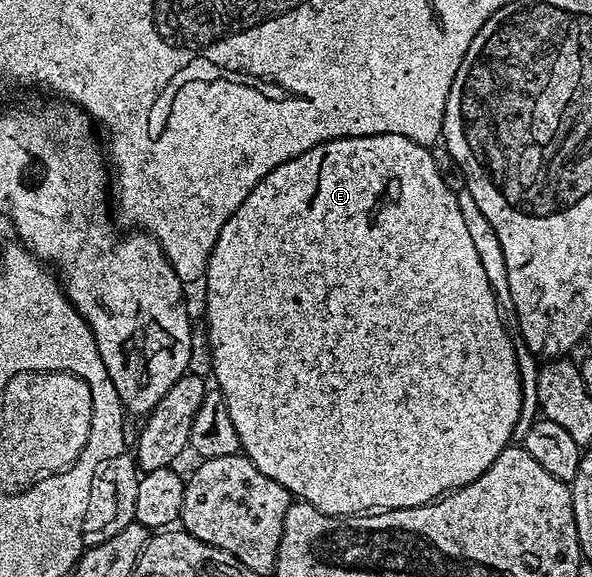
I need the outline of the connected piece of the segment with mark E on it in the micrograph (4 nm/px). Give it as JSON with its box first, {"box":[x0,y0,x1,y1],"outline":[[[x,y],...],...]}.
{"box":[205,134,523,516],"outline":[[[370,134],[360,138],[334,138],[328,142],[317,144],[309,148],[301,156],[273,168],[269,176],[265,176],[241,200],[241,208],[225,220],[221,232],[217,236],[217,244],[213,244],[213,252],[209,256],[209,264],[205,275],[207,282],[207,332],[208,344],[211,351],[211,374],[215,378],[214,385],[222,394],[225,404],[229,408],[229,416],[233,420],[233,428],[237,428],[237,436],[242,453],[265,476],[277,480],[296,499],[308,502],[313,508],[332,516],[354,516],[368,512],[381,510],[404,510],[405,508],[417,508],[427,502],[449,494],[453,490],[460,490],[462,486],[473,484],[477,476],[481,476],[501,456],[505,447],[512,445],[515,438],[515,429],[519,413],[523,407],[523,381],[519,375],[520,355],[515,355],[515,346],[507,335],[505,319],[500,316],[497,308],[497,300],[493,296],[493,288],[489,284],[487,269],[481,264],[481,256],[477,247],[473,244],[473,236],[465,228],[464,218],[458,208],[458,196],[454,189],[447,187],[445,179],[439,175],[439,166],[435,163],[432,151],[428,147],[417,144],[400,134]]]}

